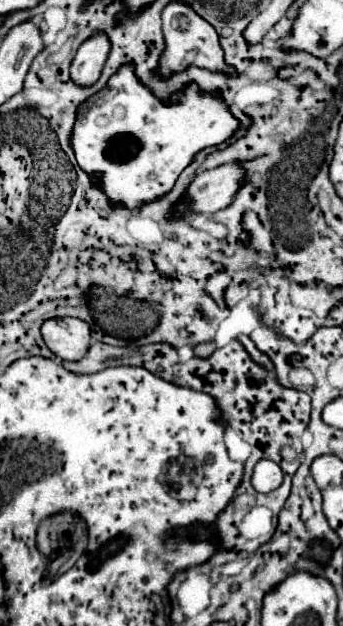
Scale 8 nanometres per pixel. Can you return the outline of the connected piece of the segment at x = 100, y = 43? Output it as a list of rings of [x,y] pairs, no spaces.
[[[97,34],[85,40],[71,62],[71,80],[81,88],[93,86],[101,76],[109,48],[111,44],[105,34]]]

